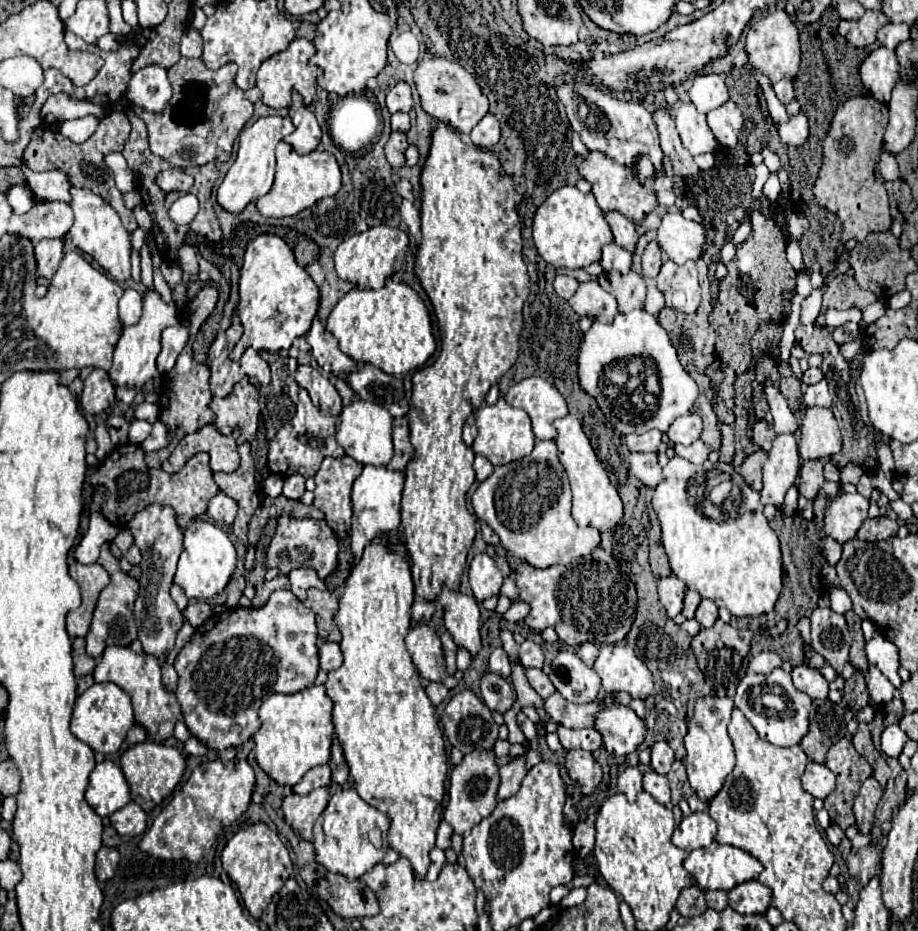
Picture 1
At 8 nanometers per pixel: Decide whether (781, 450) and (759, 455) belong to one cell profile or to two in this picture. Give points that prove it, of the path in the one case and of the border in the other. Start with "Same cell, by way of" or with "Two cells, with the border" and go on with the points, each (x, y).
Two cells, with the border (759, 491), (762, 491), (763, 488), (762, 468), (763, 465), (768, 461), (768, 453)

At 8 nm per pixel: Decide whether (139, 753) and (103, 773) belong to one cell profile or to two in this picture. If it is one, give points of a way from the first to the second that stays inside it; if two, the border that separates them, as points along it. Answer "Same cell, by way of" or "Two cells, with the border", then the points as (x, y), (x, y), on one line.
Two cells, with the border (118, 764), (121, 766), (122, 772), (126, 777), (129, 786), (131, 801)

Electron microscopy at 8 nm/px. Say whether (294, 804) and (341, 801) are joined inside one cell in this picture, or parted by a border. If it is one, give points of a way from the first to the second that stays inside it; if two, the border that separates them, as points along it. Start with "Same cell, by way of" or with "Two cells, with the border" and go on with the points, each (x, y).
Two cells, with the border (311, 841), (313, 840), (314, 824), (320, 817), (320, 814), (326, 809), (331, 796)

